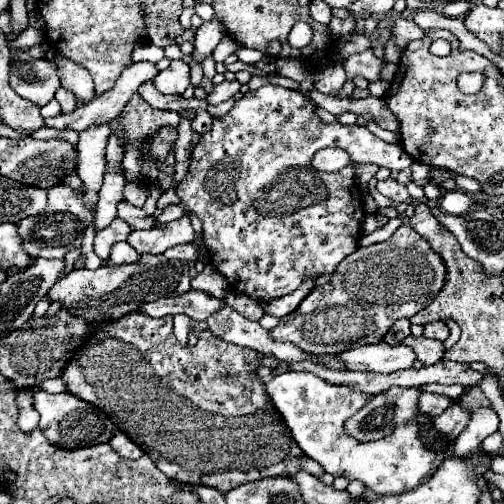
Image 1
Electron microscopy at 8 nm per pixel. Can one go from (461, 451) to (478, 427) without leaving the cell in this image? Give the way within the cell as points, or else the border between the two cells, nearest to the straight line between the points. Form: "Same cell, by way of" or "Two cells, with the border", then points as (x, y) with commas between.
Same cell, by way of (469, 439)

